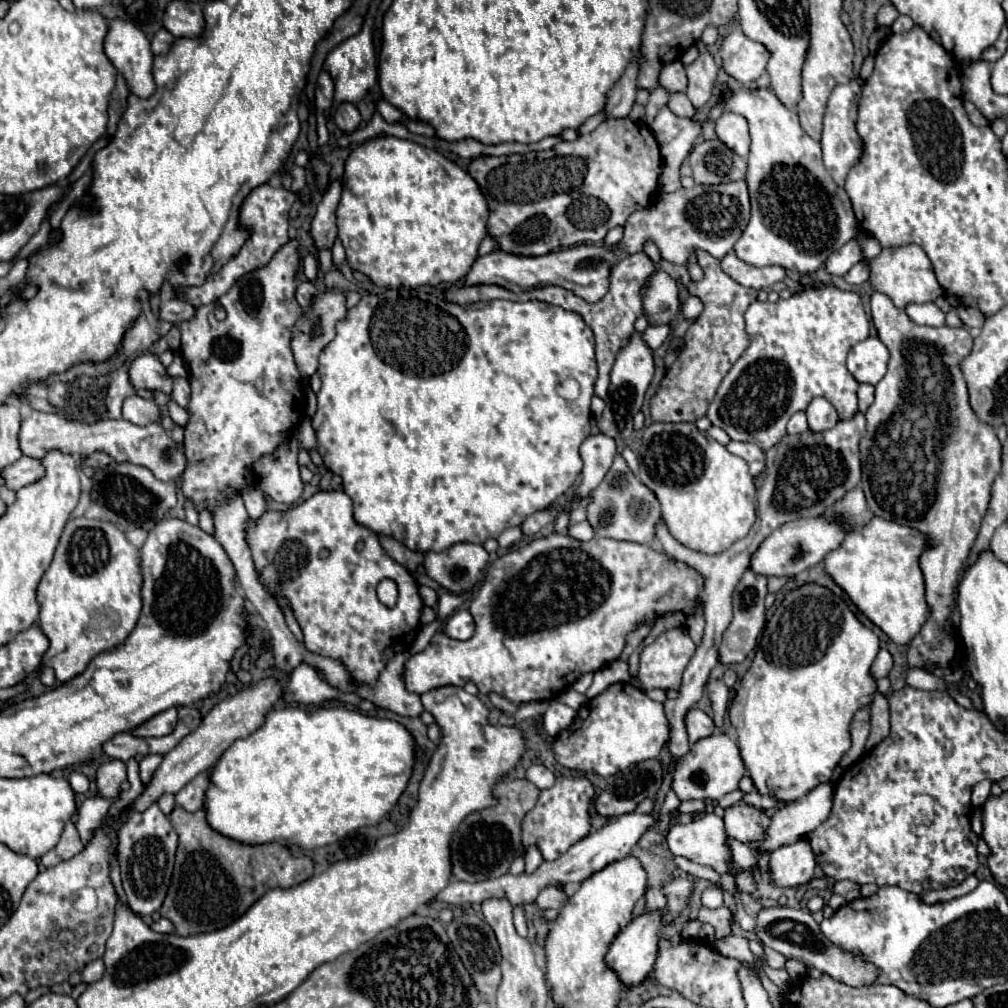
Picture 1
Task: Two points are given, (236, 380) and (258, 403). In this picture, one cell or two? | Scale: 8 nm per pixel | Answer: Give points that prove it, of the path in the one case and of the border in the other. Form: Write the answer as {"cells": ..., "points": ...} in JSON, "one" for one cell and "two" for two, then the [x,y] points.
{"cells":"one","points":[[241,396]]}

